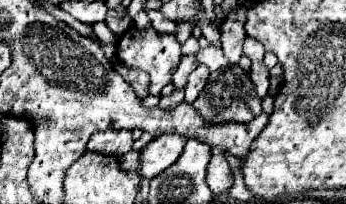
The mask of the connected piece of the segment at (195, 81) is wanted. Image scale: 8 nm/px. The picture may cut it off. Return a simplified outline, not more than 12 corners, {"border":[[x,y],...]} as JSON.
{"border":[[204,64],[190,74],[186,102],[204,90],[210,70]]}

